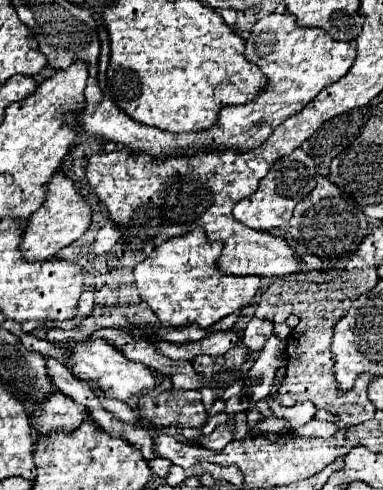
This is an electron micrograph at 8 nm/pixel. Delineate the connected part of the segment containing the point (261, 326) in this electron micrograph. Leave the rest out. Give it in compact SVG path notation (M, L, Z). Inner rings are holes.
M251 317L251 321L247 323L245 331L243 331L243 345L249 351L261 351L265 341L271 337L273 333L273 323L269 319L259 319L259 317Z

